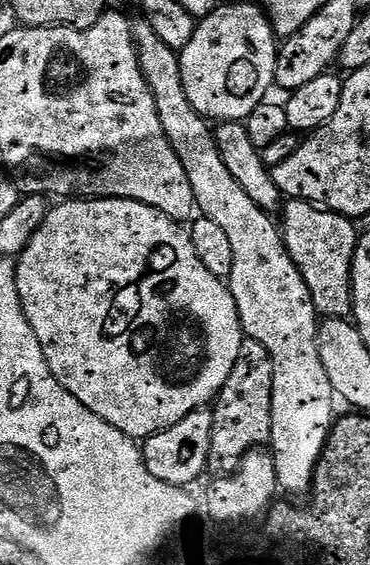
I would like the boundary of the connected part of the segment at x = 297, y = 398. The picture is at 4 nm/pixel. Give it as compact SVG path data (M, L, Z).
M141 16L132 21L131 31L135 37L141 72L149 84L149 92L153 92L153 100L157 104L157 116L161 116L161 128L165 128L165 136L169 144L173 144L173 152L177 152L177 160L181 160L181 168L185 168L185 176L189 176L189 188L193 188L198 213L216 224L221 224L230 246L233 247L233 272L229 285L233 300L237 304L243 333L246 337L257 340L257 344L264 346L265 352L269 352L273 360L273 412L269 453L275 460L276 480L284 491L287 489L291 494L306 495L312 489L315 481L315 465L323 455L327 438L337 417L335 411L337 395L333 384L329 384L325 364L321 364L320 315L315 312L315 305L309 296L309 288L297 264L293 264L293 260L287 255L287 246L283 243L283 236L276 219L274 222L271 219L274 217L268 211L257 208L257 204L253 204L253 200L249 200L249 196L241 189L241 184L233 180L229 168L225 168L225 160L221 160L221 152L215 143L215 135L208 119L201 117L189 104L184 85L181 84L177 51L169 48L169 44L163 43L157 37L157 32L153 32L153 28L149 28L149 24Z

